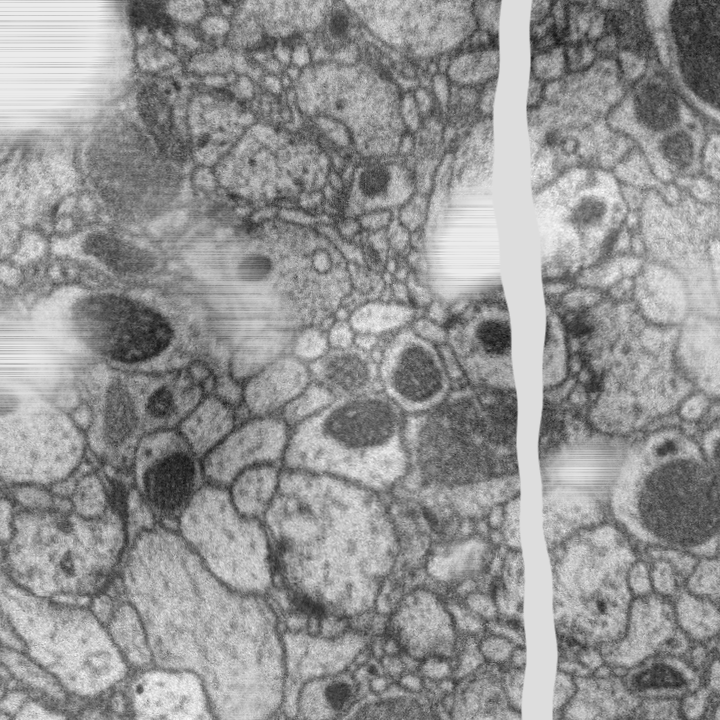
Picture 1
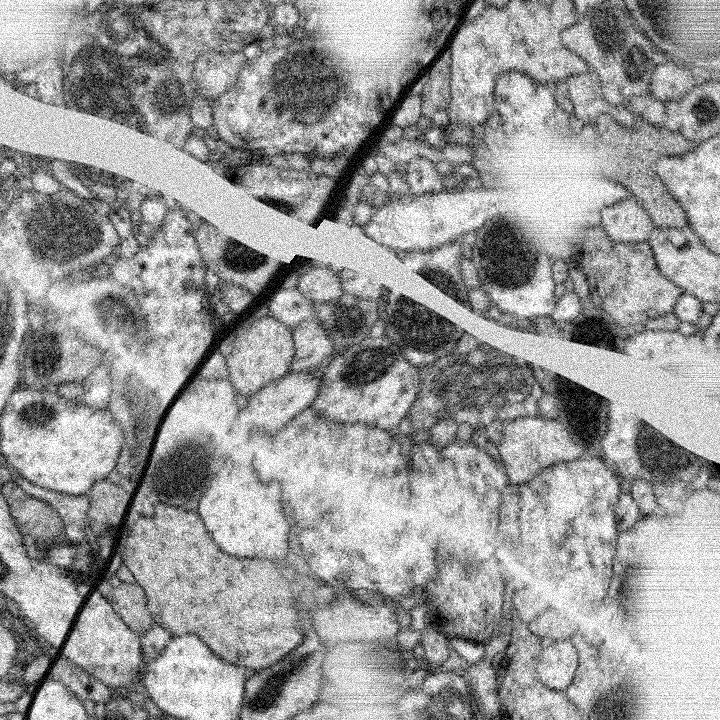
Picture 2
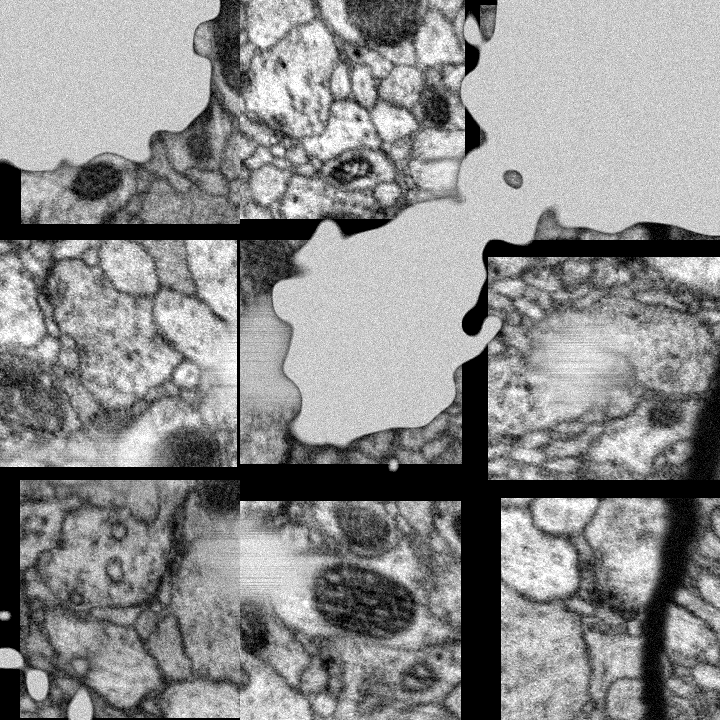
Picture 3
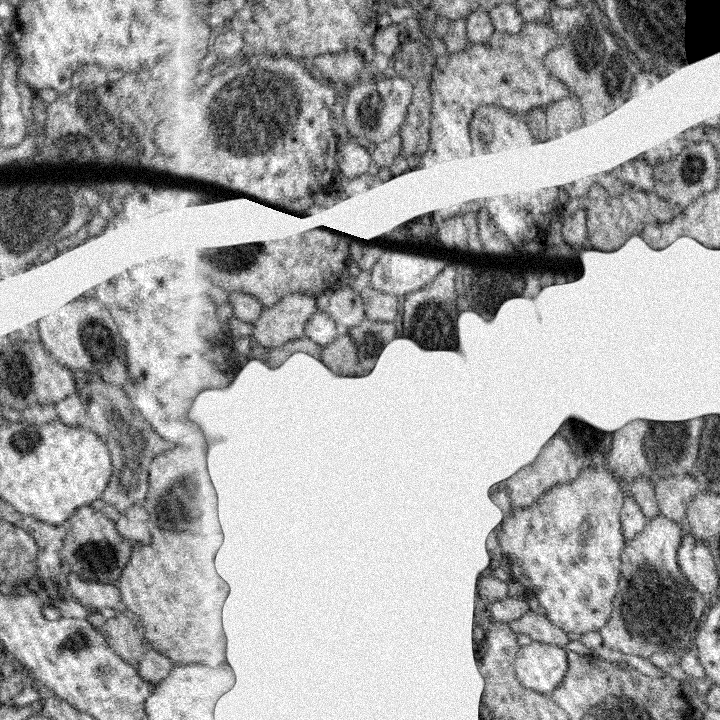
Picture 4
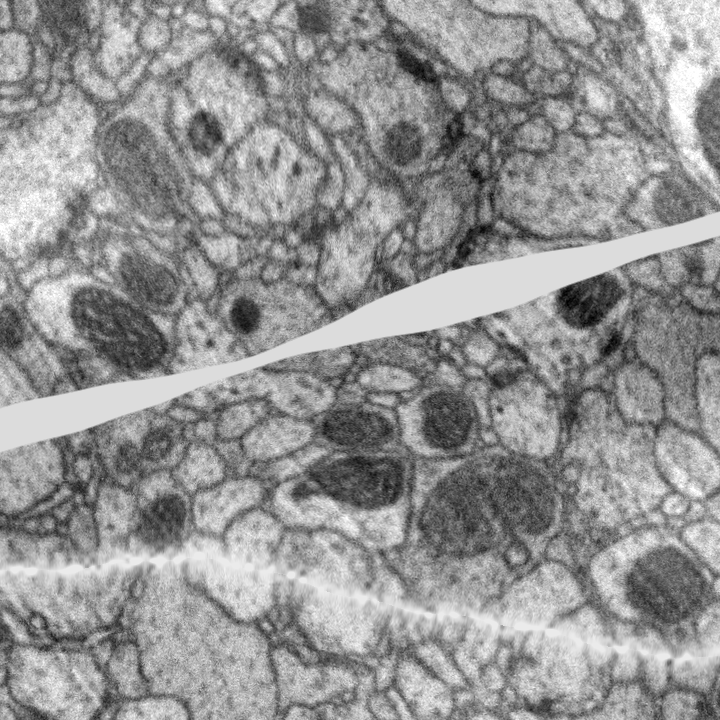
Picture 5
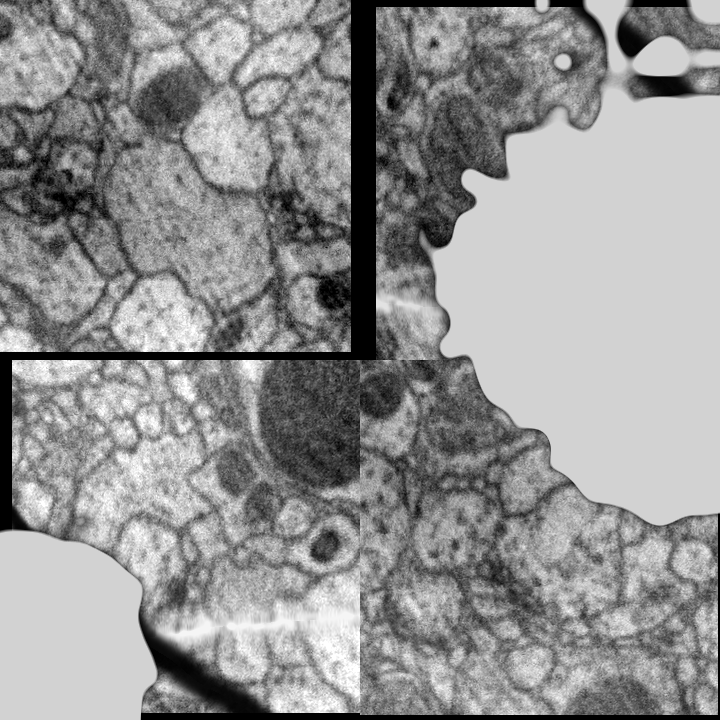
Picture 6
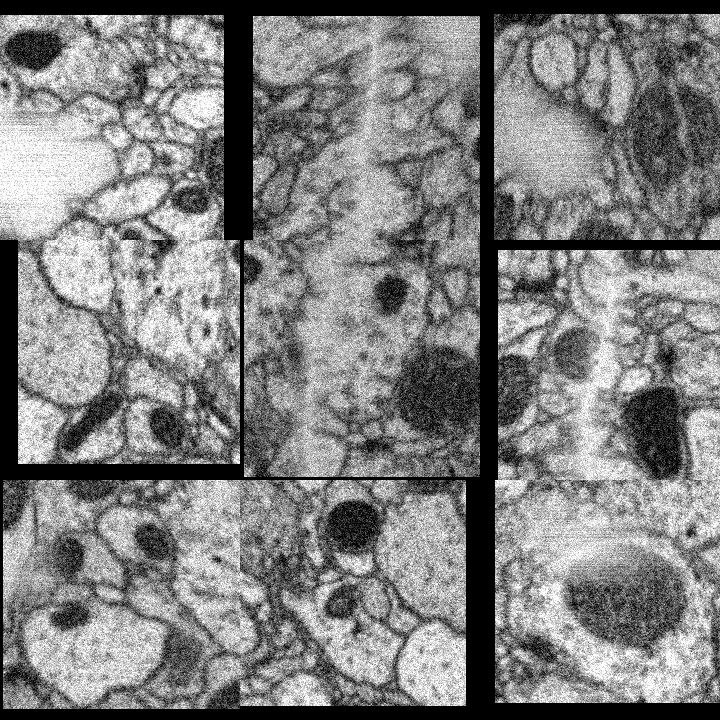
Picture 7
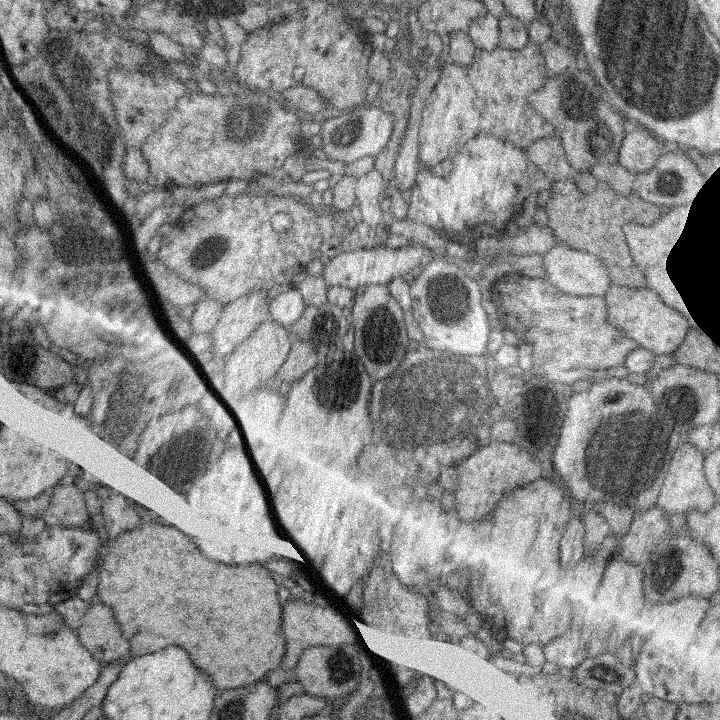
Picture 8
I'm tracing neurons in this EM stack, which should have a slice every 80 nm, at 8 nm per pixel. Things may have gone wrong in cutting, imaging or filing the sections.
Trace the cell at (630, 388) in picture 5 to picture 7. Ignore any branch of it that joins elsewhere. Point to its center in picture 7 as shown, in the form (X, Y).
(703, 317)

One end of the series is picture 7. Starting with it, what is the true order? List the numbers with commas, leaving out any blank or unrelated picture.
7, 4, 2, 6, 8, 1, 3, 5

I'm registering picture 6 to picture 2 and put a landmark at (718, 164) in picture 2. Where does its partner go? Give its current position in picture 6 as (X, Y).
(340, 596)

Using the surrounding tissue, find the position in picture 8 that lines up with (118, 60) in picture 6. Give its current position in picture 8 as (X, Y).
(135, 427)

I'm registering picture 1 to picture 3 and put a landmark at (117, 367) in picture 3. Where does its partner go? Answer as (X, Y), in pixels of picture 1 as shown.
(619, 402)

